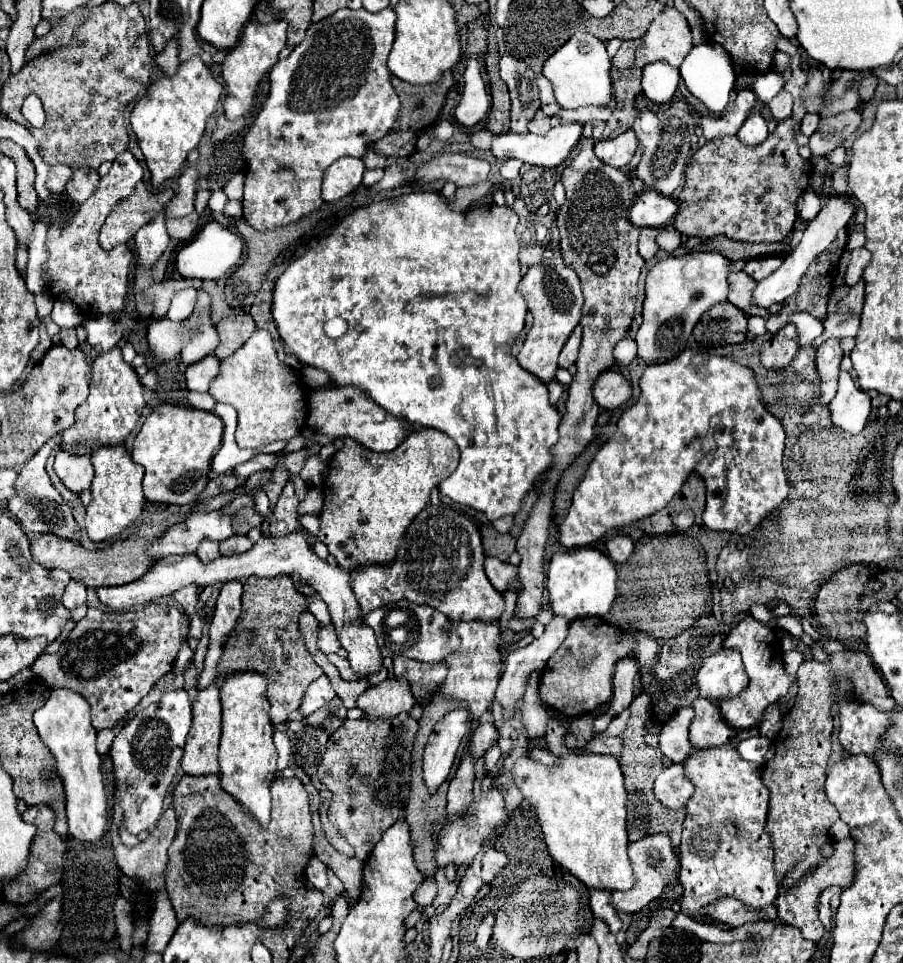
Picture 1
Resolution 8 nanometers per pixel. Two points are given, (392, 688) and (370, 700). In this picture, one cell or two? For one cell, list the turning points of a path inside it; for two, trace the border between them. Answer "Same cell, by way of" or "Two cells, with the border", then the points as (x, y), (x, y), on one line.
Same cell, by way of (384, 700)

